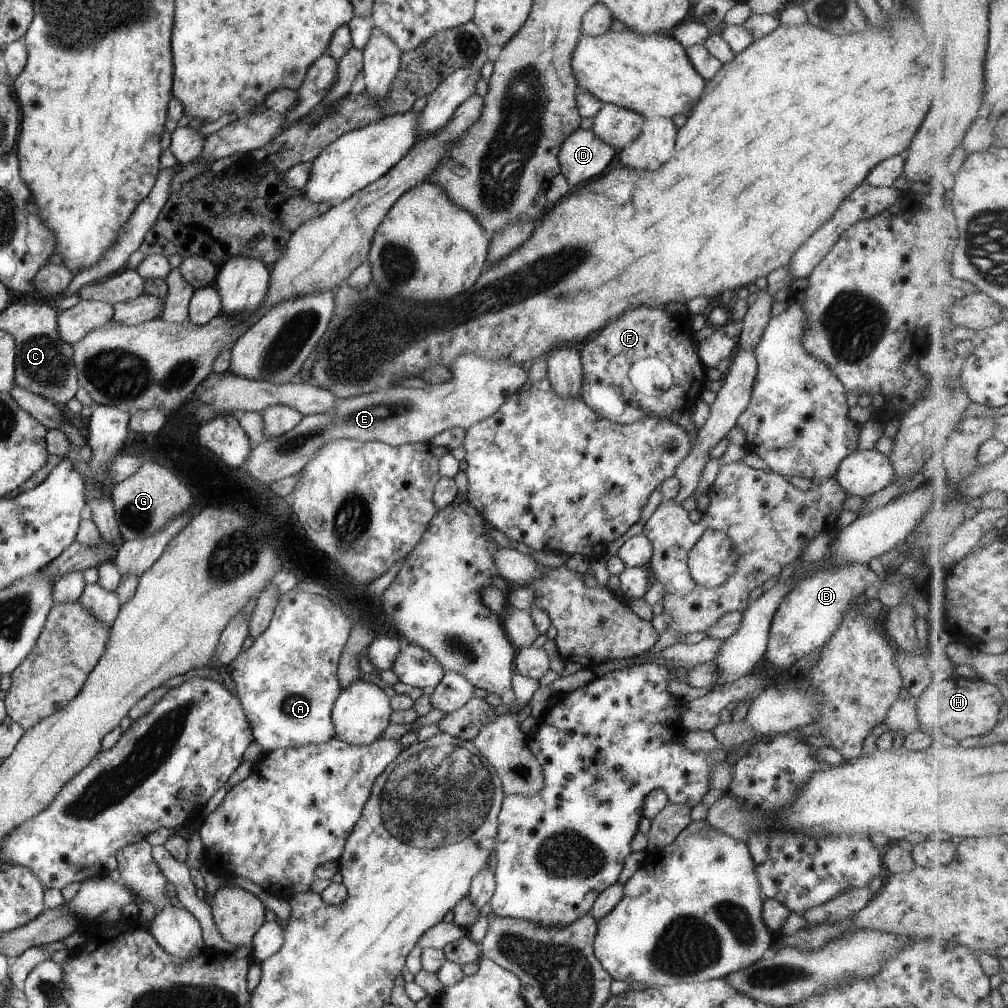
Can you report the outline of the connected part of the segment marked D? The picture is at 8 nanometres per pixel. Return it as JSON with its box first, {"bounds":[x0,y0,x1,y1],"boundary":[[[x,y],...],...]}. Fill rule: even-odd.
{"bounds":[558,127,615,186],"boundary":[[[577,127],[563,139],[558,152],[560,173],[568,186],[587,182],[611,162],[615,149],[603,142],[591,129]]]}

